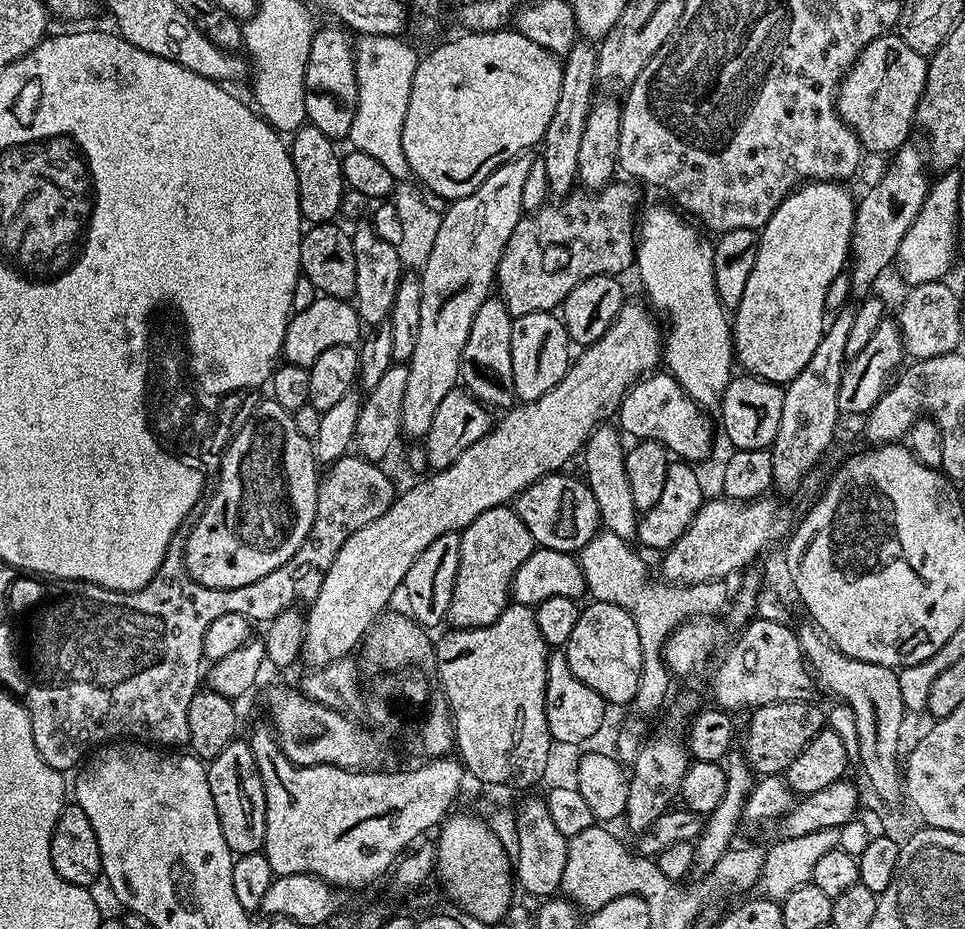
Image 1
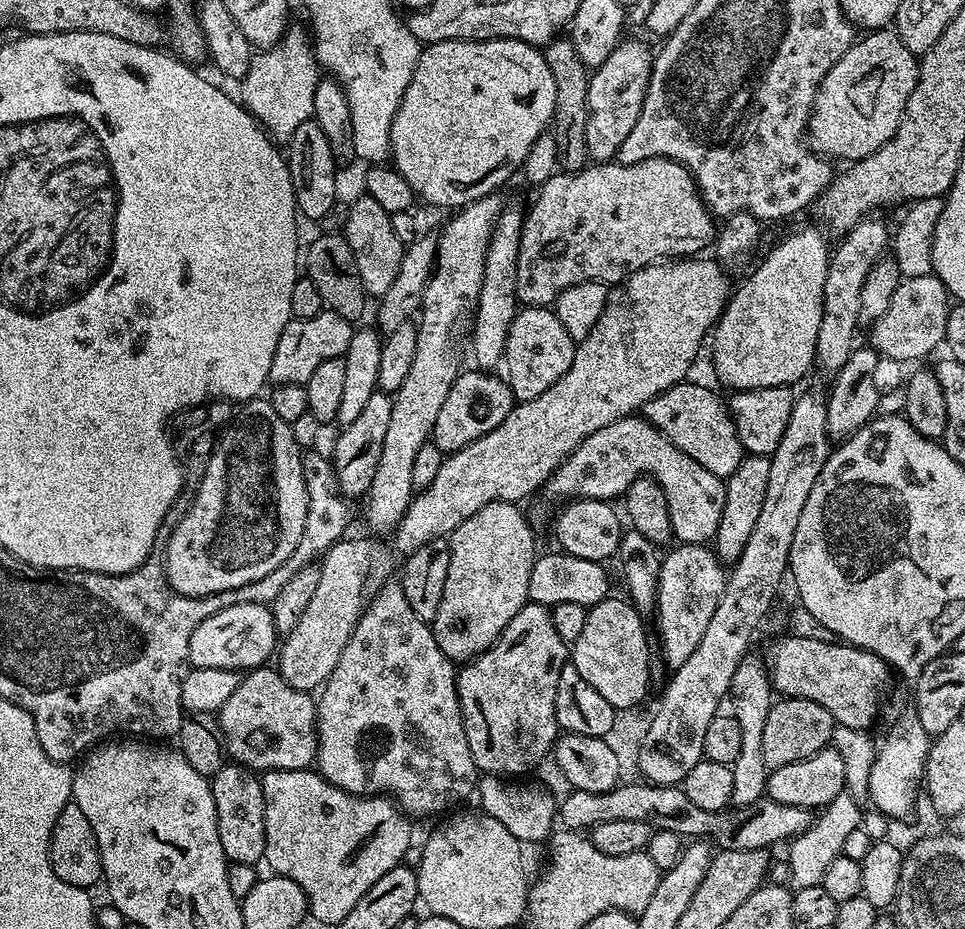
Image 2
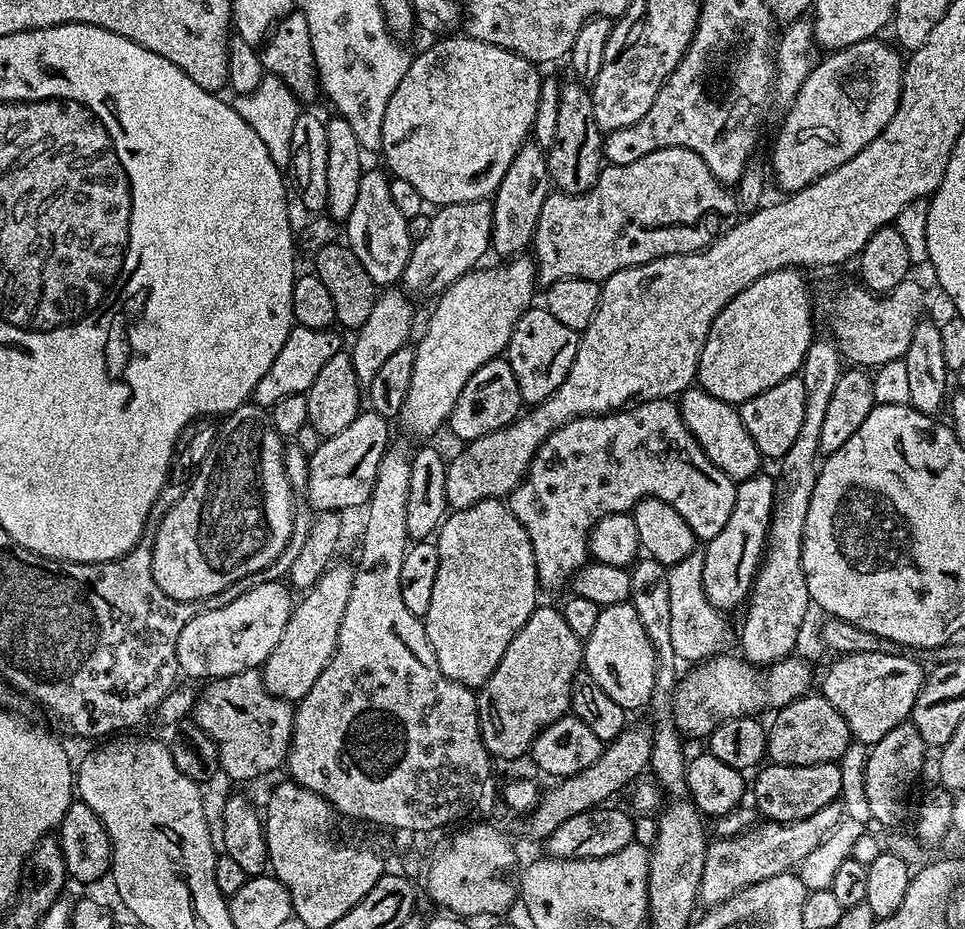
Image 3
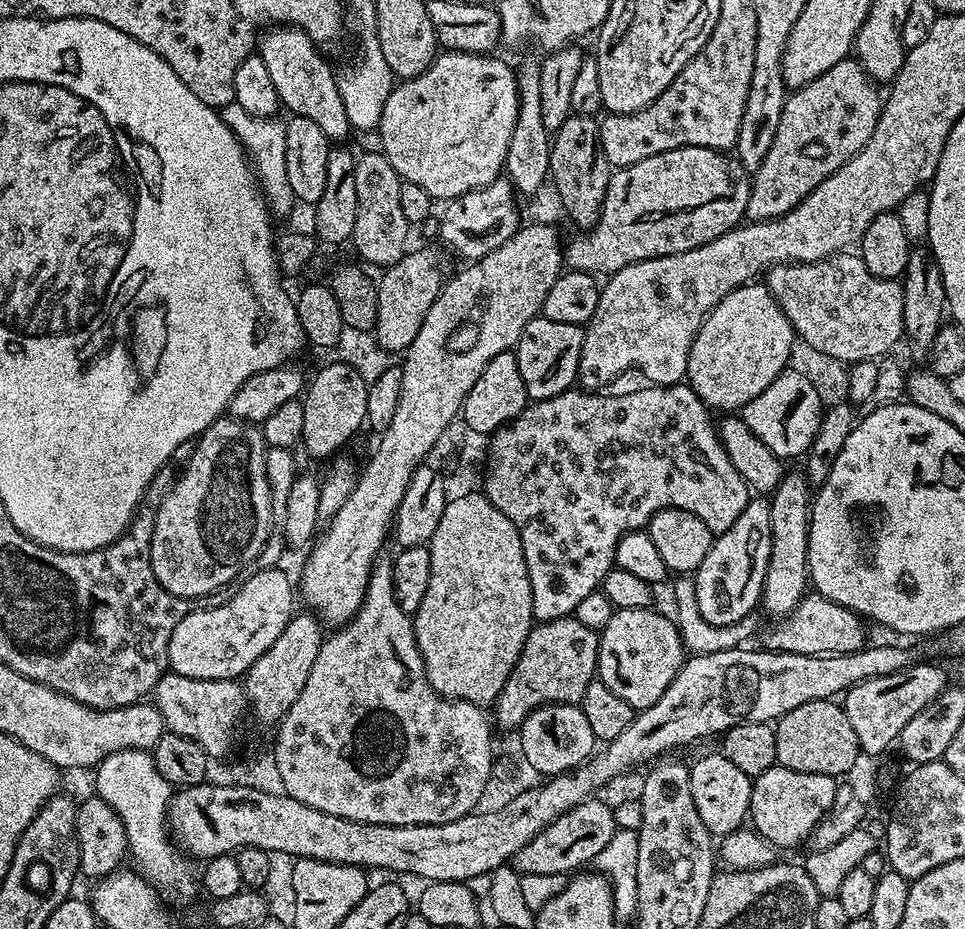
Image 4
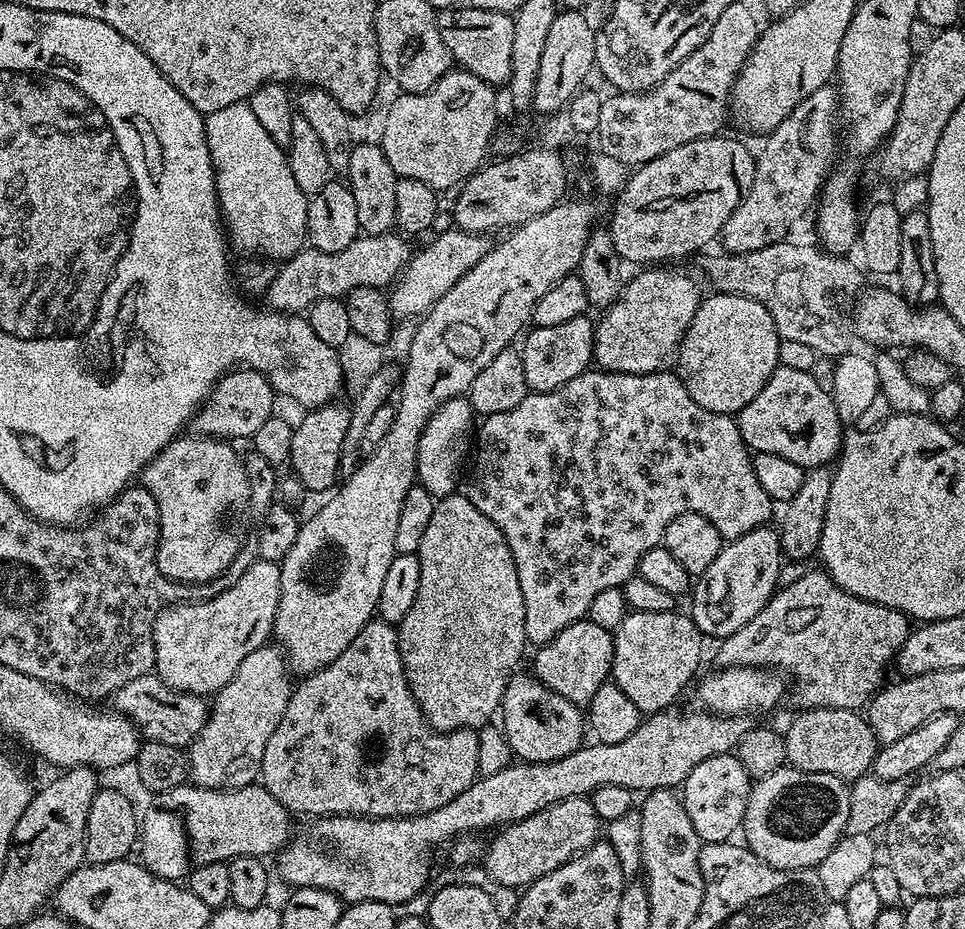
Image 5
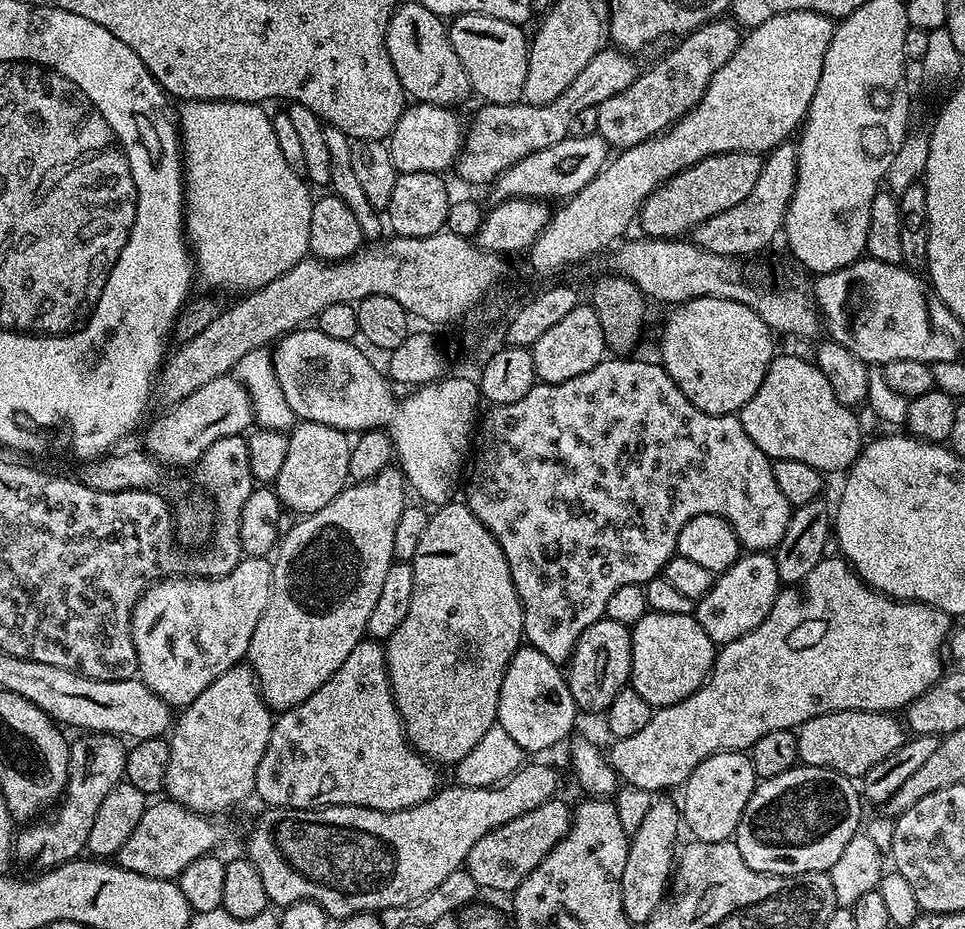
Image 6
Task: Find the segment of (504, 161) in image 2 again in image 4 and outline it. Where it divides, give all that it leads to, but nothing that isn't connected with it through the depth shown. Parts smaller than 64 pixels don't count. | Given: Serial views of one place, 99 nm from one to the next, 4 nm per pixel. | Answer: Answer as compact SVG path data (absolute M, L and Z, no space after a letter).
M444 50L422 74L400 80L393 87L386 106L382 106L379 147L403 183L422 186L433 201L447 202L486 186L504 172L506 150L517 118L518 86L511 63L499 60L496 54Z

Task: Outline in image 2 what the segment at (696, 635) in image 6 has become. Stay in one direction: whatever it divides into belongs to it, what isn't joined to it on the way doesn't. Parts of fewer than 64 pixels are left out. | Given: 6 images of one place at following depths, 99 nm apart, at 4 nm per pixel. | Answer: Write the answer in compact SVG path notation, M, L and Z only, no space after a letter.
M609 598L598 602L588 609L586 614L586 626L582 629L582 634L570 645L570 663L576 667L578 674L610 702L610 706L617 710L632 710L644 700L644 695L648 692L648 636L644 633L644 624L641 613L632 607L627 599L615 600Z

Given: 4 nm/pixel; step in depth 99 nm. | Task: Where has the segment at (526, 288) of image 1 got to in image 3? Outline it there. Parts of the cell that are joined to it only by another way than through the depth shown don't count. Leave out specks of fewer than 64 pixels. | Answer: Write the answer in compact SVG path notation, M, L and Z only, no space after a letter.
M685 148L654 150L650 154L638 158L638 162L630 162L626 166L608 164L601 167L594 186L588 192L583 192L580 196L572 196L568 192L559 190L549 192L546 202L542 202L542 214L538 214L538 226L534 230L530 245L531 255L536 261L536 279L544 286L553 284L559 280L565 280L566 278L586 278L587 280L603 282L610 279L614 274L618 274L618 270L633 268L639 264L657 260L663 256L681 256L687 252L701 252L708 245L715 242L726 230L730 230L737 219L738 209L736 207L735 191L729 185L723 184L718 178L714 178L714 174L710 174L710 166L697 152L686 150Z

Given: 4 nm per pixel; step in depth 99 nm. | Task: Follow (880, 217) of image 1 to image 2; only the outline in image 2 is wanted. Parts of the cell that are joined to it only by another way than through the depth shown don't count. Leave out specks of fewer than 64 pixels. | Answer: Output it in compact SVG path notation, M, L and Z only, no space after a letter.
M865 218L857 222L850 231L843 233L840 245L831 249L826 270L826 286L822 294L822 322L818 322L818 342L816 343L817 369L834 374L846 366L854 347L852 339L856 328L861 327L858 305L862 299L862 282L866 274L879 262L890 248L890 228L876 218Z

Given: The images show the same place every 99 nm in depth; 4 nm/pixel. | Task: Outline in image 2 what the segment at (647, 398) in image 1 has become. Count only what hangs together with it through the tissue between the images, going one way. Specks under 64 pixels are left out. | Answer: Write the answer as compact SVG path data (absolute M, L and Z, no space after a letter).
M685 382L675 384L670 390L658 394L642 409L644 419L649 420L656 429L682 454L690 454L698 466L706 466L710 474L726 478L738 470L746 455L742 442L736 433L732 415L728 413L728 405L716 392L703 388L700 384Z

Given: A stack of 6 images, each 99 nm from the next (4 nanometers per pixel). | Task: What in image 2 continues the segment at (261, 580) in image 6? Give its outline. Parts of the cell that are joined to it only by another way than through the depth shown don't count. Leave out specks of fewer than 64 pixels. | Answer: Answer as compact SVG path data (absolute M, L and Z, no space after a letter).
M242 602L210 614L206 622L198 622L198 630L190 638L189 665L210 670L251 670L269 663L268 655L278 648L278 633L272 609L266 604Z

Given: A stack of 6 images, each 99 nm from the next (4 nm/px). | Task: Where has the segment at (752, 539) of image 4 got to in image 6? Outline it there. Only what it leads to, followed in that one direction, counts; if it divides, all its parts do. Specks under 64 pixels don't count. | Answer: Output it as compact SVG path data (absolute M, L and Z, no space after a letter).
M748 552L713 579L712 589L697 603L694 615L713 644L723 646L761 624L781 590L775 559L768 552Z

